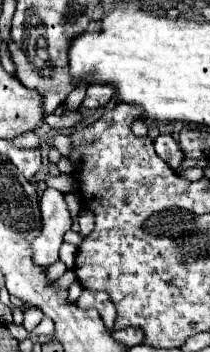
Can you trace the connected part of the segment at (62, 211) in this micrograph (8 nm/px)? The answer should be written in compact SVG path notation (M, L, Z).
M46 187L46 191L42 193L40 211L42 211L42 231L30 243L32 261L34 265L50 267L60 259L58 251L62 245L62 237L72 227L72 221L64 195L54 187Z

